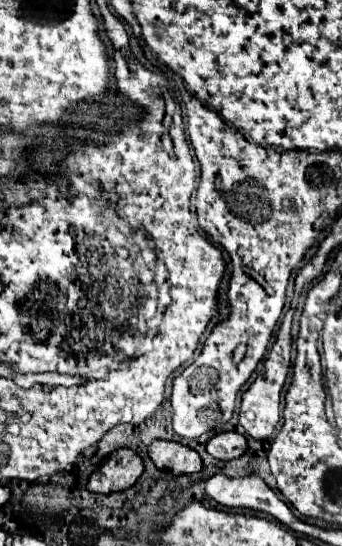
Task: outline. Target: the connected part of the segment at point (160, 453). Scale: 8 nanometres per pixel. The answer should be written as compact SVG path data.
M154 440L148 446L148 456L158 470L170 470L174 474L192 474L202 470L202 460L196 450L172 440Z

